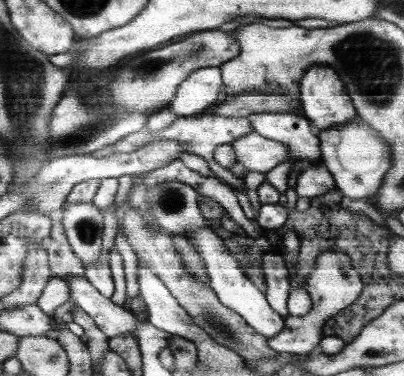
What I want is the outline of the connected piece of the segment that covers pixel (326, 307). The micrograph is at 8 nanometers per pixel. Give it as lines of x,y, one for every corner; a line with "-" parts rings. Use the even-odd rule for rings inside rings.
325,251
318,259
306,289
313,305
311,311
307,315
301,315
301,317
285,318
283,330
269,339
271,349
277,353
287,352
291,354
307,354
316,351
323,338
323,327
333,318
333,315
344,311
357,301
363,292
363,287
361,277
352,267
352,262
345,253

